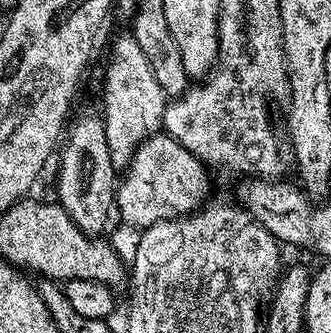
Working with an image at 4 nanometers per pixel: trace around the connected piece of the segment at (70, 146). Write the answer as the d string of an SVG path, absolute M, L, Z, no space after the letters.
M99 114L80 119L67 132L60 155L60 176L56 179L56 195L68 216L89 235L96 237L108 223L108 214L114 211L118 186L118 169L110 161L110 145L106 145L104 120Z

